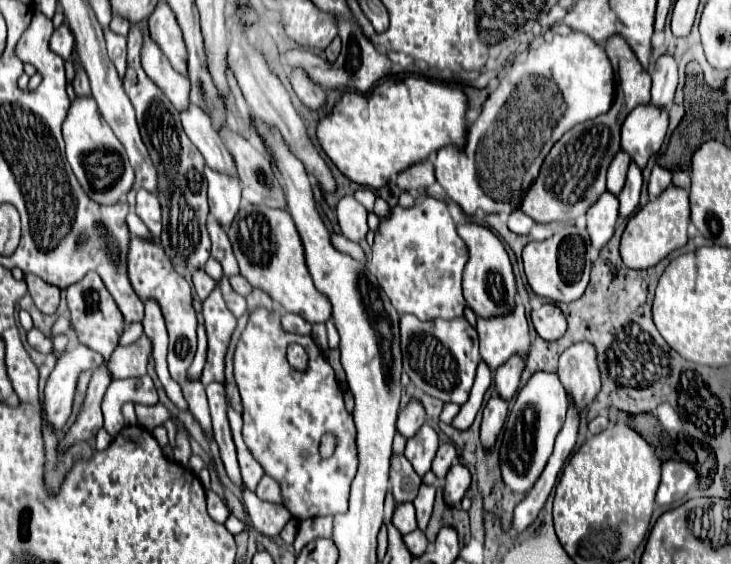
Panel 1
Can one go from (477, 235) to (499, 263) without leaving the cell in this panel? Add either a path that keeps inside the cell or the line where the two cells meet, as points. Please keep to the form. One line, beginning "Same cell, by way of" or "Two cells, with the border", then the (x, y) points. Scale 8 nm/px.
Same cell, by way of (479, 248)

